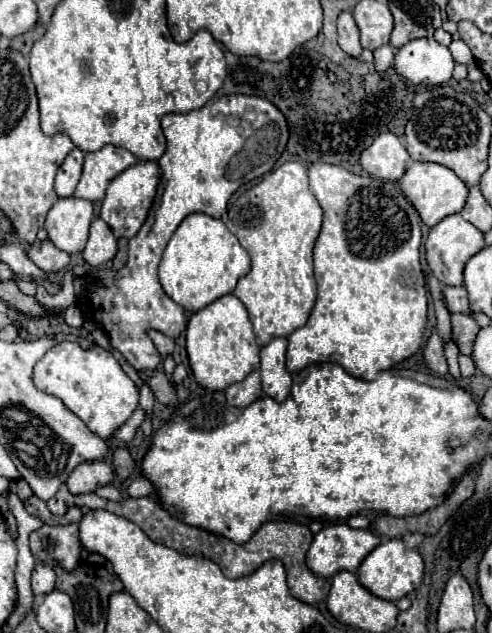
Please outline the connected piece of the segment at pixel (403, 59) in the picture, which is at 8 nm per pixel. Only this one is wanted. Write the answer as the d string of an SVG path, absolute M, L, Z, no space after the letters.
M416 39L398 49L394 67L414 85L442 85L452 77L454 59L436 39Z

